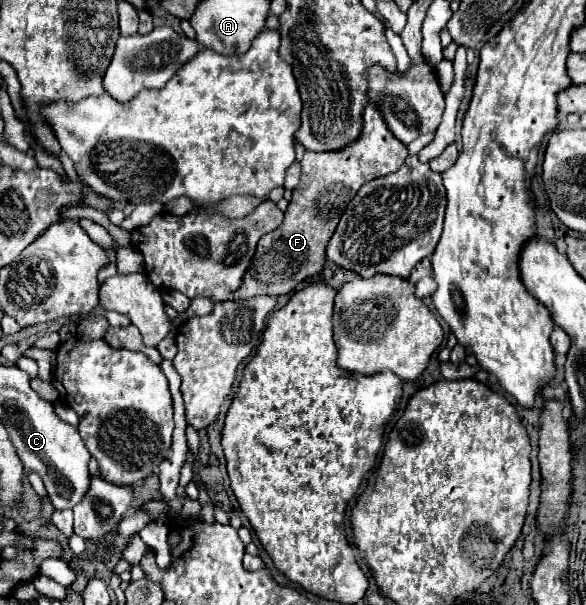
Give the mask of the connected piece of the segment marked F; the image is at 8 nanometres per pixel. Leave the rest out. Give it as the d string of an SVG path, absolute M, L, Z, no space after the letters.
M368 105L362 119L362 133L350 145L328 153L304 153L300 161L302 179L294 189L292 201L288 203L284 223L258 241L252 267L244 273L240 289L234 291L234 299L240 301L258 295L288 295L300 281L320 273L326 263L326 245L334 235L346 205L352 201L358 189L370 179L394 173L402 167L408 151L386 129L386 123L382 121L382 117L378 117L378 109L374 109L374 105Z

